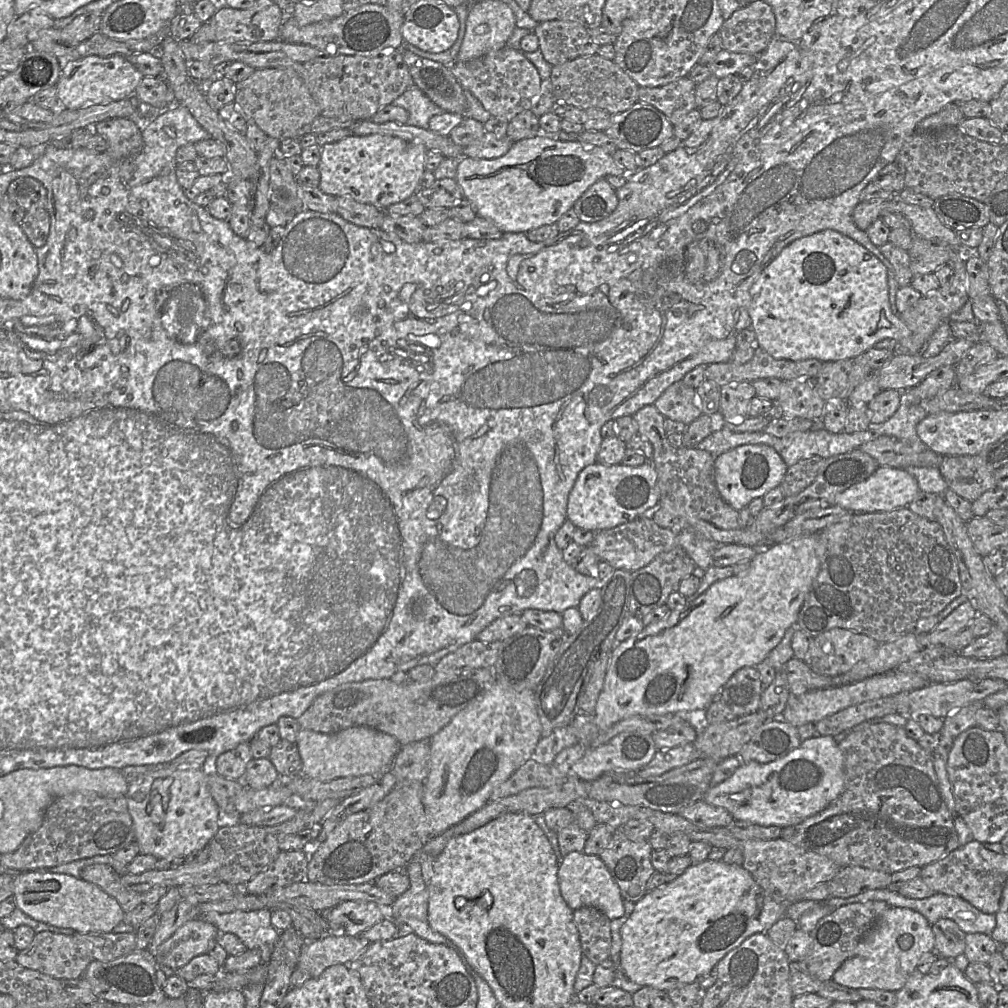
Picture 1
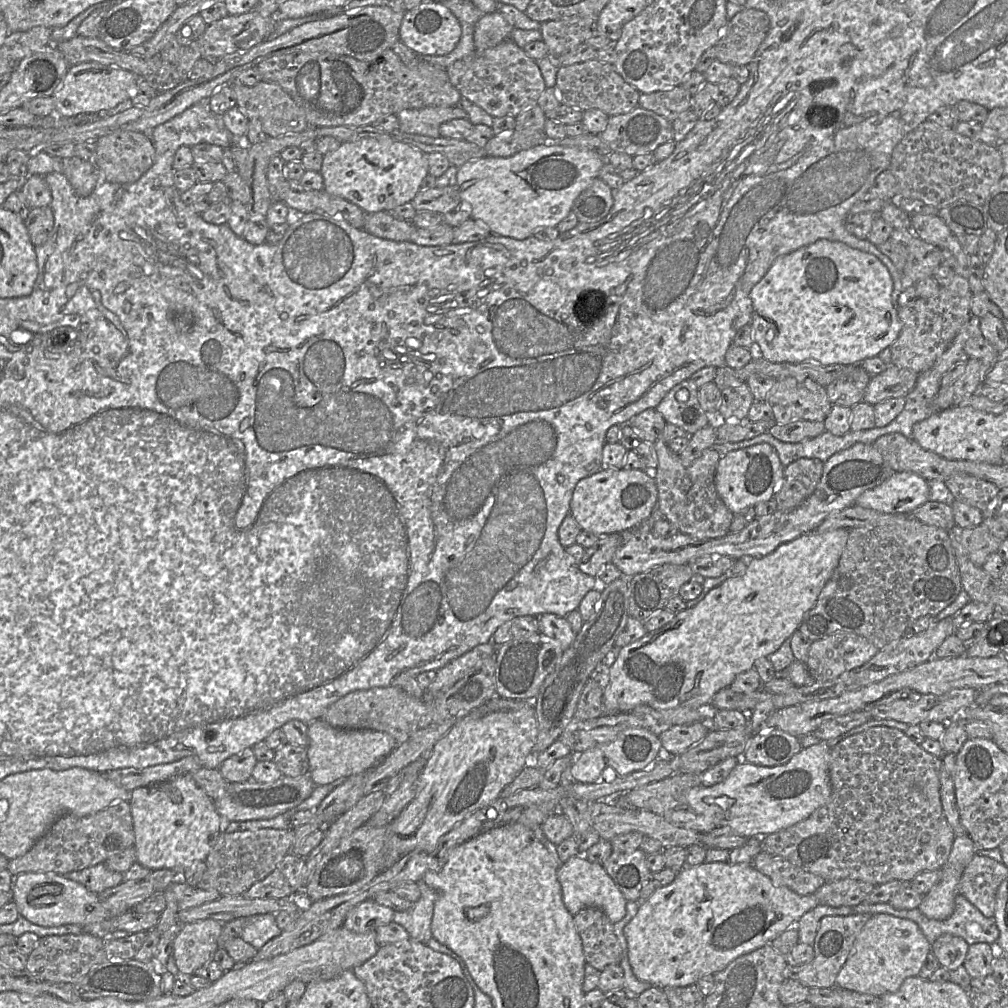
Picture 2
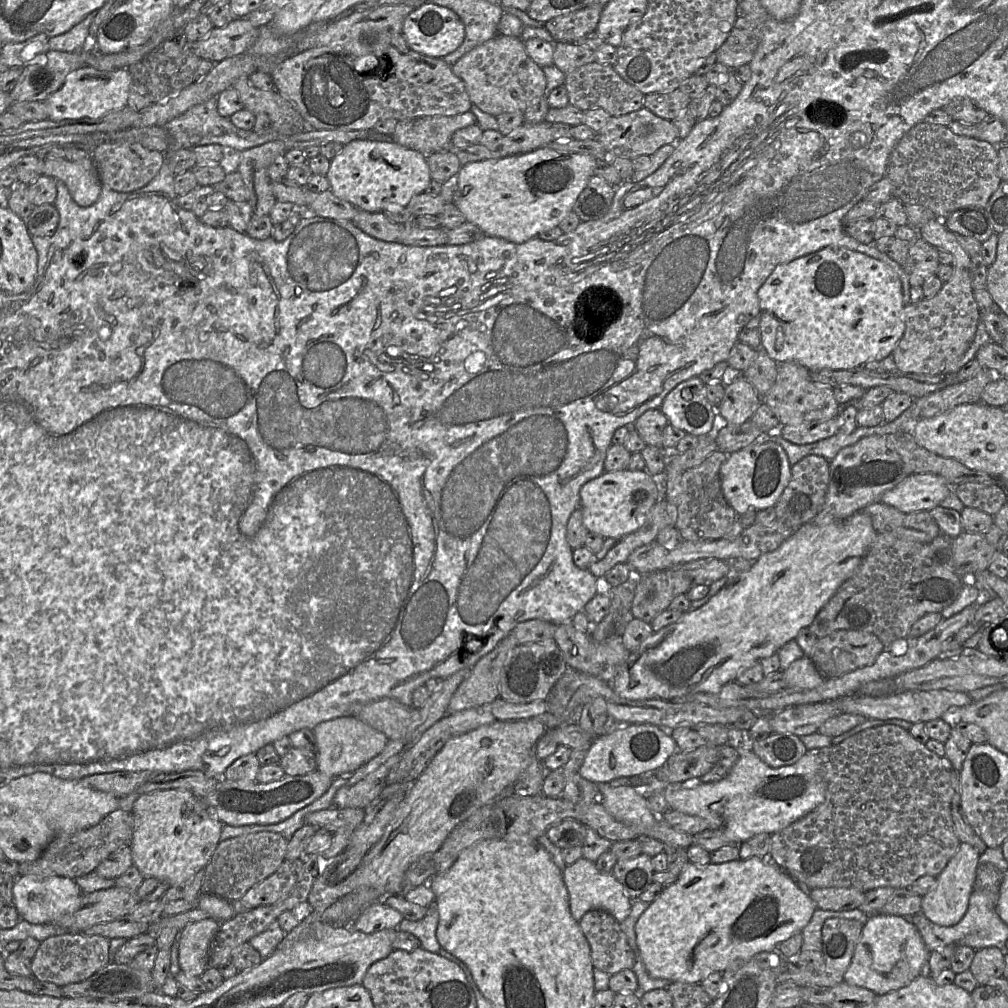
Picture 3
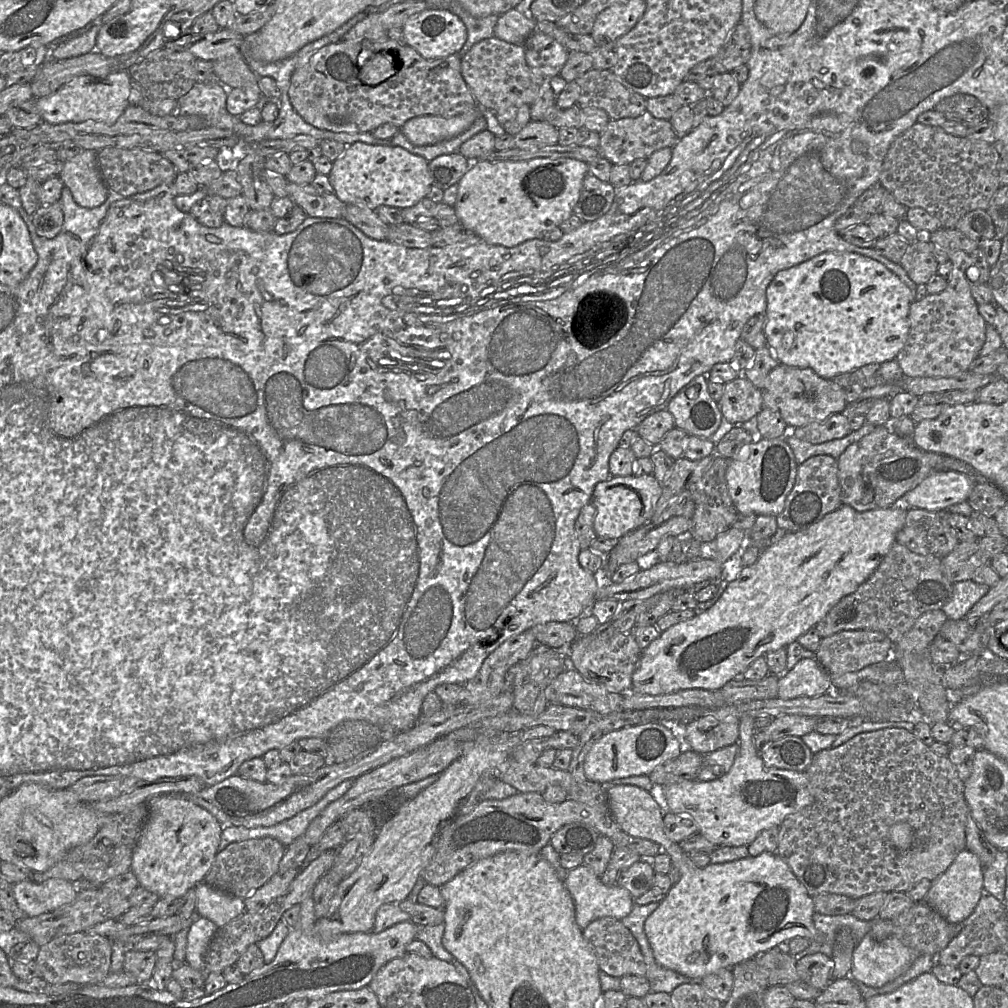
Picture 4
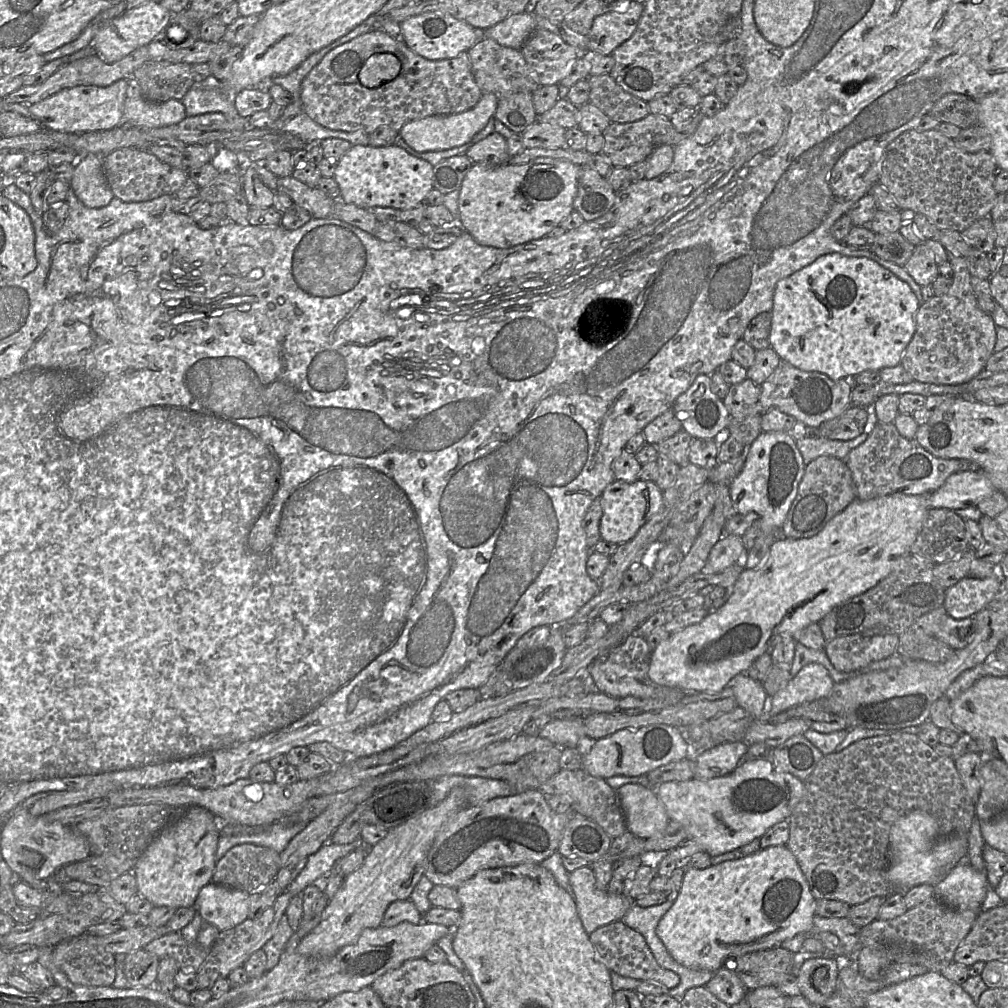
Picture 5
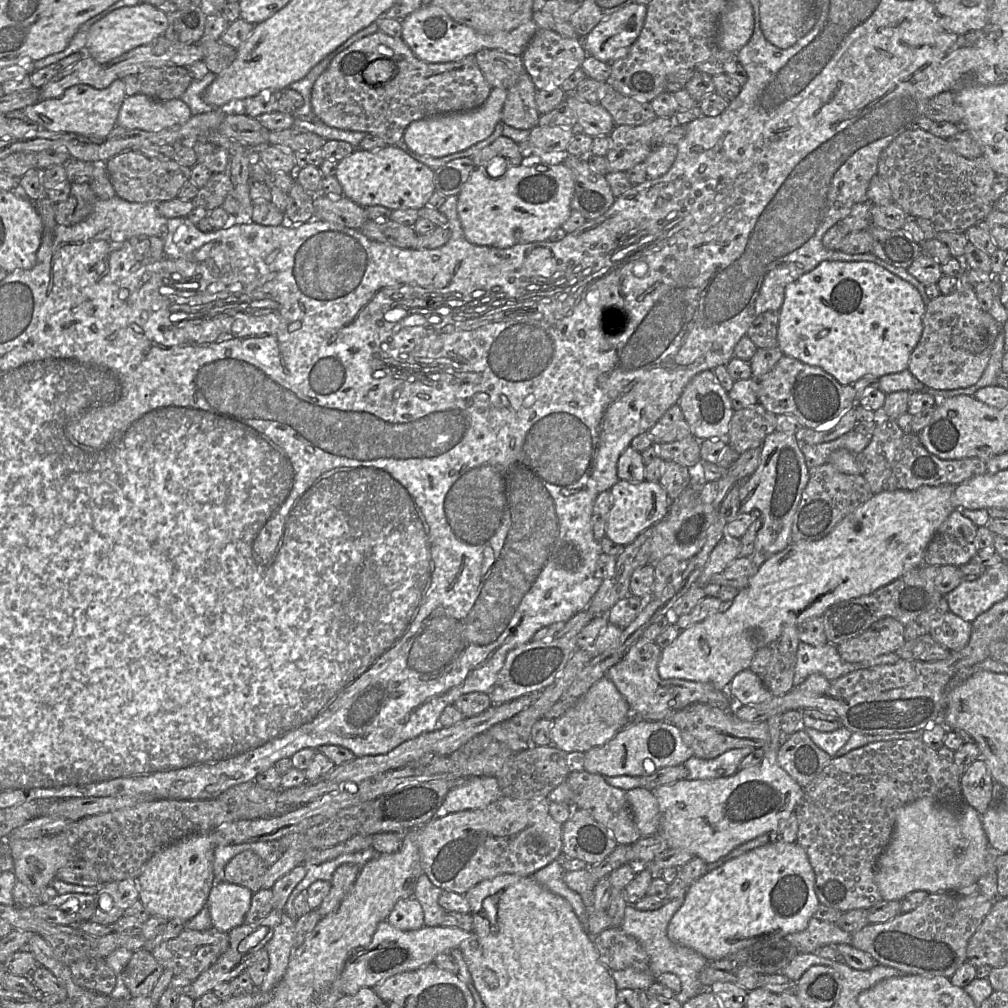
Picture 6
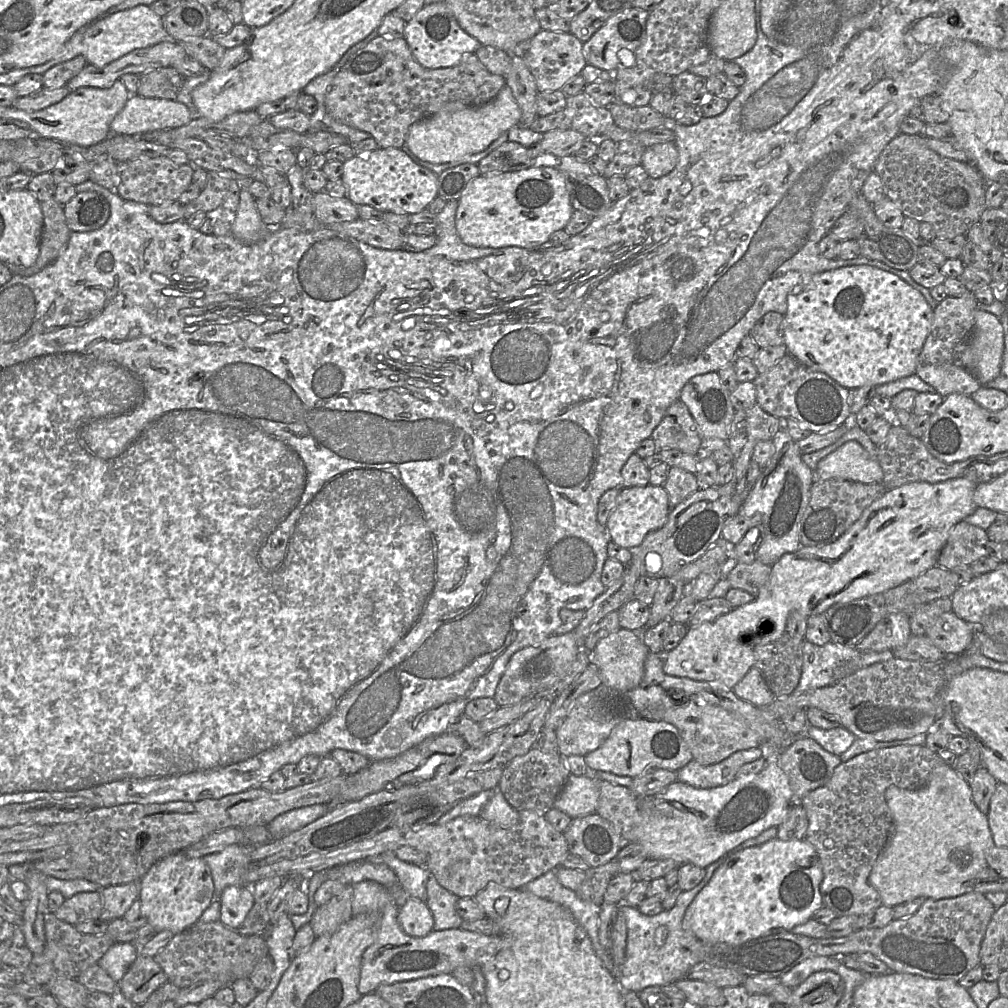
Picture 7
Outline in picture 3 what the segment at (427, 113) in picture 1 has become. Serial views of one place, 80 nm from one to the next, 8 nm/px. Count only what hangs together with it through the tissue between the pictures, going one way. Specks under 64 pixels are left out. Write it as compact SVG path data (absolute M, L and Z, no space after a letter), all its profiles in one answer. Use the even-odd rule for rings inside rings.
M465 112L455 116L423 116L397 122L393 139L398 144L419 151L425 156L448 151L453 134L476 124L476 116Z

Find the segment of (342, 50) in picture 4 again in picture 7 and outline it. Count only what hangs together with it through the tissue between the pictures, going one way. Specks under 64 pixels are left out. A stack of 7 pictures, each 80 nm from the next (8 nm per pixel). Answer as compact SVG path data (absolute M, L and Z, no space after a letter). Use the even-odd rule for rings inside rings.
M377 35L335 75L325 107L337 121L369 133L380 148L401 148L413 123L435 114L449 102L482 106L505 85L505 77L489 72L475 53L455 66L431 69L416 61L404 37Z

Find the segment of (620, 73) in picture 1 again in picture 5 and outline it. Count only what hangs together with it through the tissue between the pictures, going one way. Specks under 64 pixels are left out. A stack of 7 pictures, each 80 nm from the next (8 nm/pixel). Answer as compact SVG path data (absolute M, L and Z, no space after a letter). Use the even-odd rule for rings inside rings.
M610 74L590 75L588 103L603 111L616 123L634 122L646 117L650 111L648 103L619 86Z

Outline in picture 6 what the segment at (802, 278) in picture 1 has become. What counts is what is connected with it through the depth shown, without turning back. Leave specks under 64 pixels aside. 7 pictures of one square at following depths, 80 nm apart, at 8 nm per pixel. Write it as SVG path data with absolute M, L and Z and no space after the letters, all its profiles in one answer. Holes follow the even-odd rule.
M823 261L803 274L798 280L786 286L783 303L779 310L778 347L784 355L791 356L804 364L820 367L842 385L853 385L862 377L879 379L884 375L908 369L910 355L922 335L925 311L926 305L913 285L876 263L868 261Z

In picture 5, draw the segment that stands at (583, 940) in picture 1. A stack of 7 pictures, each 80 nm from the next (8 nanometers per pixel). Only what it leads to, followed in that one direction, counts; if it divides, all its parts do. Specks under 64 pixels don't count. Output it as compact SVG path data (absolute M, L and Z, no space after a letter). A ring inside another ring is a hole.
M621 920L599 927L589 934L589 940L595 948L599 962L611 972L637 980L656 981L668 989L676 987L680 982L676 973L658 965L644 937Z

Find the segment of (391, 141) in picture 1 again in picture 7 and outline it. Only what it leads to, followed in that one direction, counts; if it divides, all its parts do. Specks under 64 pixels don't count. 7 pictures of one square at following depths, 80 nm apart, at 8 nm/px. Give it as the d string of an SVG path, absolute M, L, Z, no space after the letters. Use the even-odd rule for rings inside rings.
M380 148L354 155L343 162L341 181L347 197L357 205L370 205L383 212L416 214L426 209L438 196L437 175L416 164L401 148Z

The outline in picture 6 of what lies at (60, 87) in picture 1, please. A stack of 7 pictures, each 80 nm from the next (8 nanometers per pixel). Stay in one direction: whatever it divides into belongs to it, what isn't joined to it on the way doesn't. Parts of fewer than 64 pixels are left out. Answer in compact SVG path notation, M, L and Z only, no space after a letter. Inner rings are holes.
M117 79L105 89L95 89L85 84L72 86L62 96L40 100L22 111L30 120L37 123L41 130L104 138L117 126L118 115L125 98L124 80Z

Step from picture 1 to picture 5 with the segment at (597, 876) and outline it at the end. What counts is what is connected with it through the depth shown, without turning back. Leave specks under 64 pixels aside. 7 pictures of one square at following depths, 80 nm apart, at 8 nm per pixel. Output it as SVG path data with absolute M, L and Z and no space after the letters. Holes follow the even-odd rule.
M590 865L569 873L569 884L585 932L620 921L633 903L624 895L613 895L596 888Z

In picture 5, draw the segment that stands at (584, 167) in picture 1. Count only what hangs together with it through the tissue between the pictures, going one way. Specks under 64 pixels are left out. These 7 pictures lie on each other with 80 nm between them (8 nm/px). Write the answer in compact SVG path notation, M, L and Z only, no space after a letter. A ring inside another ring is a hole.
M539 157L523 164L505 163L499 166L474 163L459 189L458 223L486 247L512 248L542 239L574 210L582 167L570 161L548 157Z

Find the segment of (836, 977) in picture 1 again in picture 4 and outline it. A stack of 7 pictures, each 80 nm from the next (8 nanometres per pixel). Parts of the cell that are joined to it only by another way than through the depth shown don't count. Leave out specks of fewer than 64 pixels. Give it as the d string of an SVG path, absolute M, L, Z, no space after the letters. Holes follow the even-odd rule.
M867 933L853 951L847 978L879 988L902 975L918 956L898 938L877 941Z

